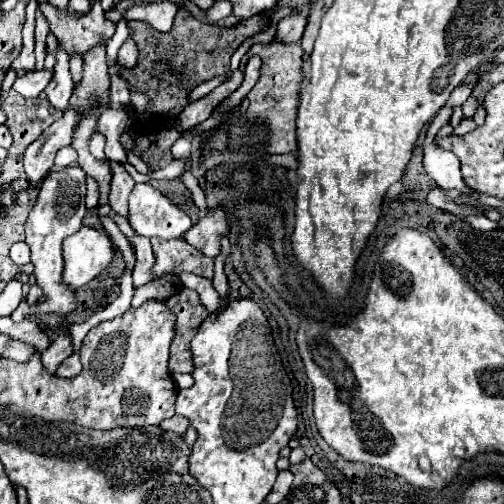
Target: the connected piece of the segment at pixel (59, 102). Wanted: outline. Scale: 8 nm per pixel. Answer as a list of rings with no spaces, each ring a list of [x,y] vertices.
[[[58,52],[58,64],[54,66],[54,80],[44,90],[48,102],[58,110],[68,108],[68,100],[70,100],[72,90],[74,90],[68,64],[70,64],[68,56],[64,56],[64,52]]]

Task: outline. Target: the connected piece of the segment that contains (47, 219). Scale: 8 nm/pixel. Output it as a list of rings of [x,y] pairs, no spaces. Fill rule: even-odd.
[[[70,166],[58,174],[50,174],[42,182],[38,200],[34,208],[30,210],[28,220],[24,224],[26,244],[30,246],[30,262],[34,264],[36,284],[44,292],[44,302],[36,306],[36,312],[42,316],[56,314],[60,318],[66,318],[78,308],[76,290],[64,284],[64,278],[62,278],[62,272],[64,272],[62,240],[66,236],[72,236],[78,228],[82,228],[82,220],[86,214],[84,196],[86,196],[86,172],[80,166]]]

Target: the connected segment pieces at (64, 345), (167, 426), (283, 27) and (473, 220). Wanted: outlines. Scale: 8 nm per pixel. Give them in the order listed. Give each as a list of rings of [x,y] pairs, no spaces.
[[[58,334],[50,348],[46,352],[42,352],[42,364],[44,368],[50,372],[50,374],[56,374],[56,368],[72,354],[72,340],[70,340],[70,334]]]
[[[172,416],[172,418],[168,418],[168,420],[164,420],[162,424],[160,424],[164,430],[168,430],[168,432],[176,432],[176,434],[186,434],[186,428],[190,426],[190,422],[184,418],[184,416]]]
[[[304,4],[300,8],[296,8],[296,14],[286,16],[278,22],[278,32],[276,32],[276,40],[282,44],[296,44],[302,38],[302,32],[306,28],[306,18],[308,18],[308,10],[312,4]]]
[[[467,216],[461,218],[475,230],[492,231],[500,230],[502,228],[498,222],[491,221],[484,216]]]

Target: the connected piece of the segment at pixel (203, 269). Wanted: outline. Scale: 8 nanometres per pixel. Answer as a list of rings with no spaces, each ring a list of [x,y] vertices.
[[[152,238],[152,250],[156,258],[152,272],[156,278],[180,272],[198,274],[208,280],[212,280],[214,276],[214,260],[206,258],[202,252],[192,248],[184,238],[176,240]]]

